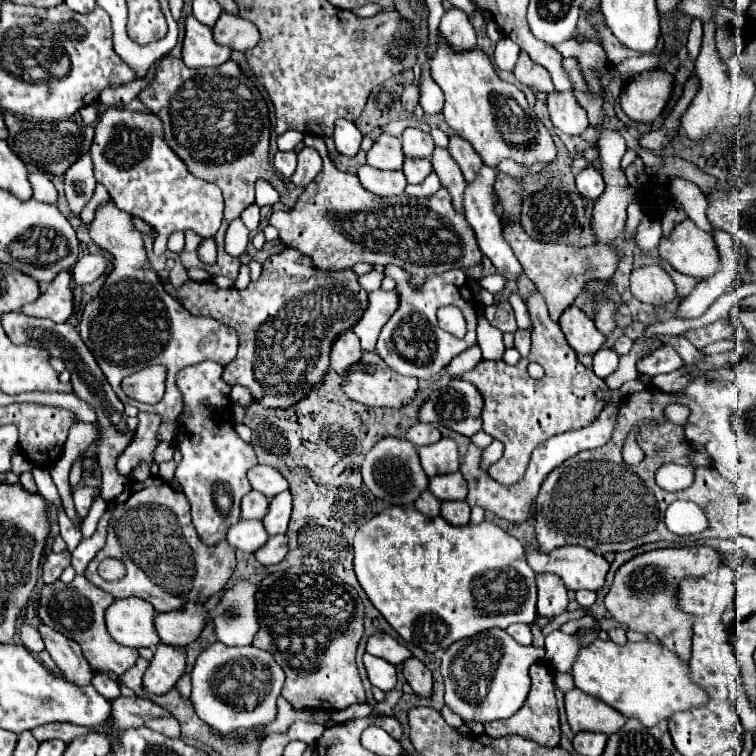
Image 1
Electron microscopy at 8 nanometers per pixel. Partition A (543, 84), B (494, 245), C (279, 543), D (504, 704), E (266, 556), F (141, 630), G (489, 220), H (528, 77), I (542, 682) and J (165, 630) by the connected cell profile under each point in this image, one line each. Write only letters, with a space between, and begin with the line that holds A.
A H
B G
C E
D
F
I
J

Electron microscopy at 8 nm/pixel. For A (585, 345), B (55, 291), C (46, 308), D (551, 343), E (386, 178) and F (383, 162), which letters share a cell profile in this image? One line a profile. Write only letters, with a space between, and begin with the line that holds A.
A
B C
D
E
F

